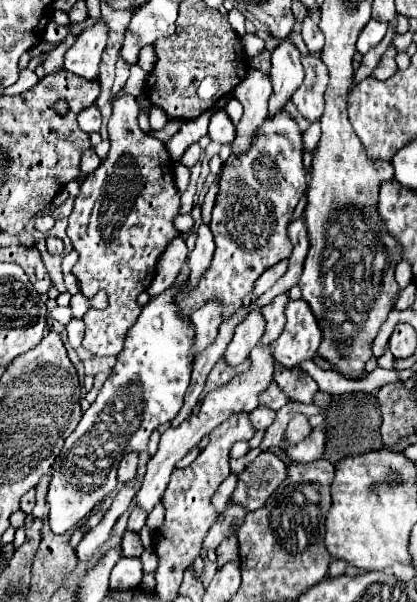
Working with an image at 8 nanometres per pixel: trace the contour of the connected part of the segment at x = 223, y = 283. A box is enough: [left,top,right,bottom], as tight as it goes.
[175,109,307,321]

